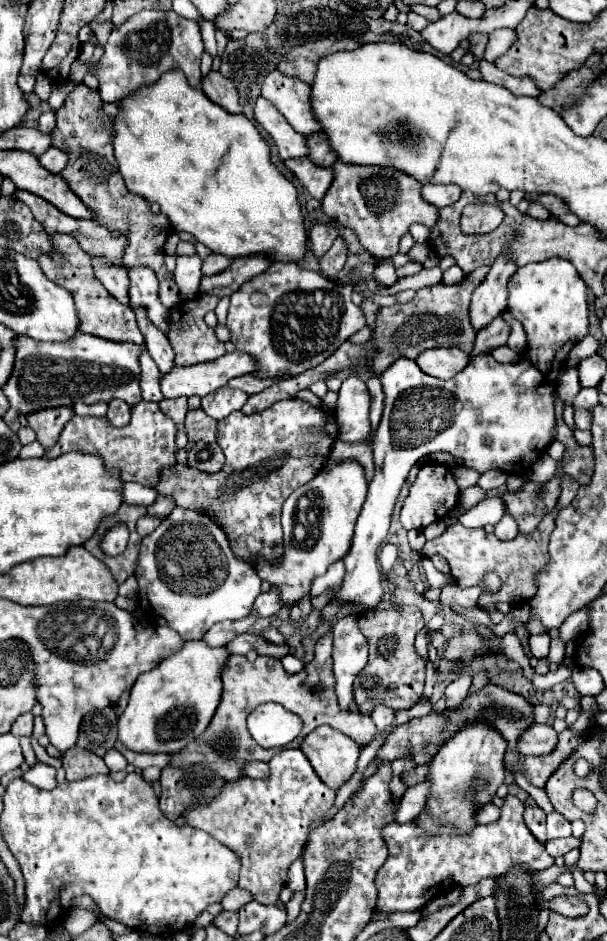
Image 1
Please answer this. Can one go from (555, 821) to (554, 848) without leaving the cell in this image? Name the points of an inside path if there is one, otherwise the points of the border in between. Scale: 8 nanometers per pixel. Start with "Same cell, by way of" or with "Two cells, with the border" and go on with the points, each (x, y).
Two cells, with the border (547, 840), (558, 839), (561, 837), (570, 837), (572, 835)

